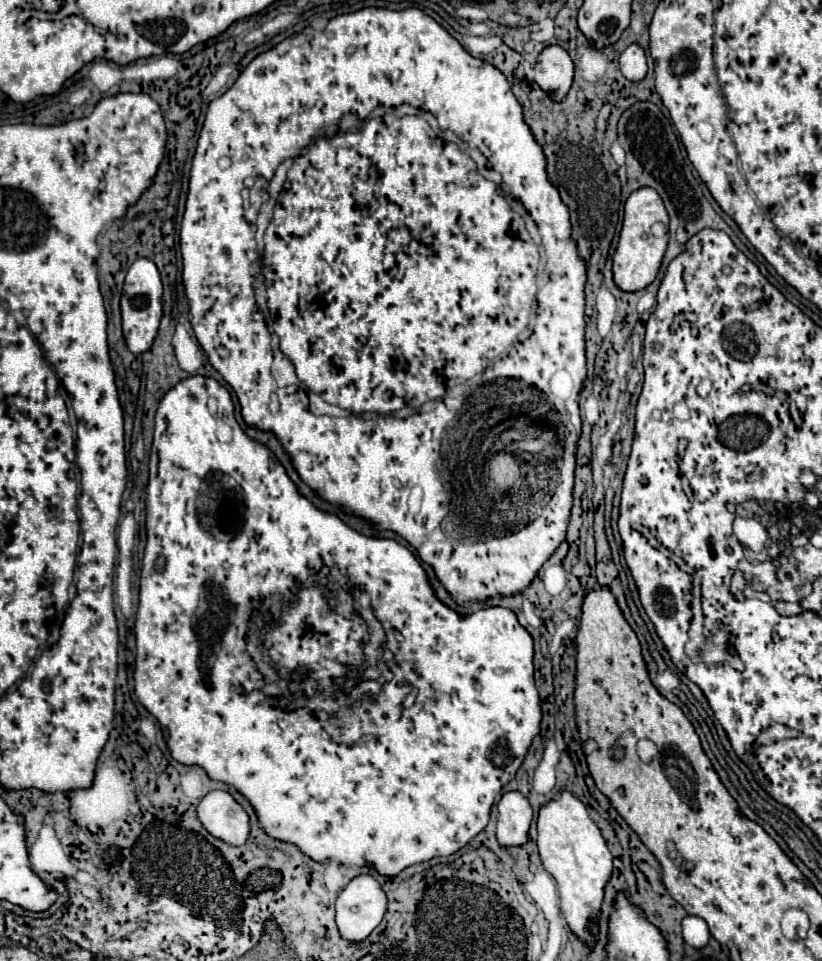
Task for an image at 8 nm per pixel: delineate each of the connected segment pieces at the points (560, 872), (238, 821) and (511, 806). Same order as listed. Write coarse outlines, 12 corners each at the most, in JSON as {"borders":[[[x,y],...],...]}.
{"borders":[[[571,790],[541,806],[537,848],[571,932],[591,942],[613,856]],[[227,790],[203,796],[197,816],[233,846],[249,838],[249,814]],[[505,792],[497,804],[497,840],[527,842],[533,810],[521,792]]]}

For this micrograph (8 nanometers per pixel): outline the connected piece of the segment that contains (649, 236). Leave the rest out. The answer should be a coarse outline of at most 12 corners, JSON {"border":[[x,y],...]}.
{"border":[[653,188],[625,202],[615,284],[647,288],[667,250],[669,215]]}

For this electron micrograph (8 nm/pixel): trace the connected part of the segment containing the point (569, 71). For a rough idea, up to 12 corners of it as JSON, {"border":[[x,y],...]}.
{"border":[[547,46],[535,64],[535,82],[563,100],[573,82],[573,60]]}

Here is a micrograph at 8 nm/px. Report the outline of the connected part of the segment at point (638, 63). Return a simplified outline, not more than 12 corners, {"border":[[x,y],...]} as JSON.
{"border":[[639,44],[619,56],[621,72],[631,82],[647,74],[647,58]]}

